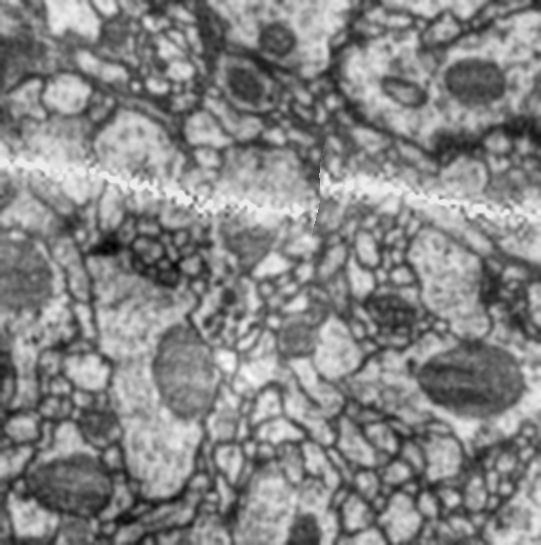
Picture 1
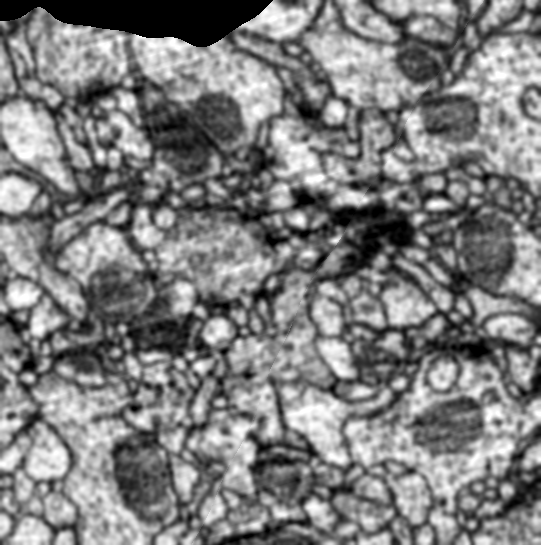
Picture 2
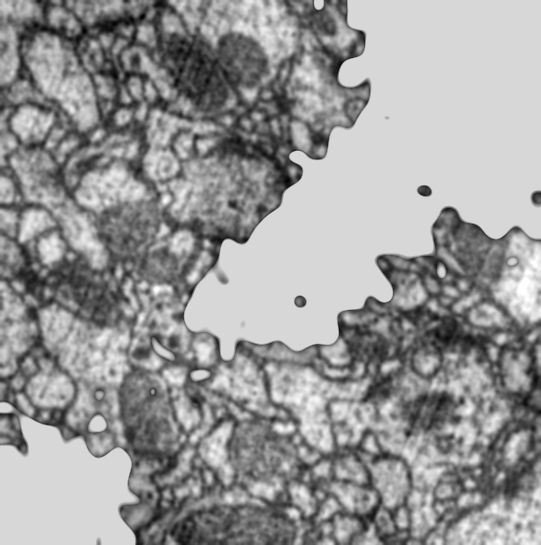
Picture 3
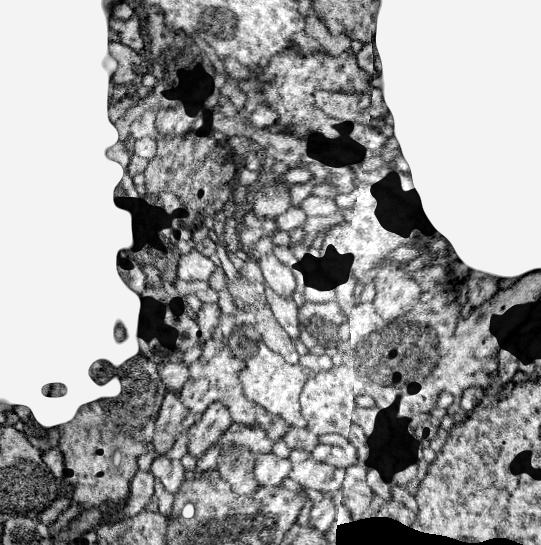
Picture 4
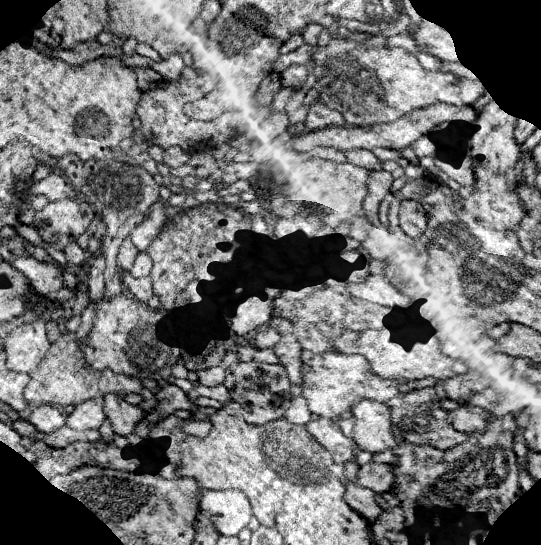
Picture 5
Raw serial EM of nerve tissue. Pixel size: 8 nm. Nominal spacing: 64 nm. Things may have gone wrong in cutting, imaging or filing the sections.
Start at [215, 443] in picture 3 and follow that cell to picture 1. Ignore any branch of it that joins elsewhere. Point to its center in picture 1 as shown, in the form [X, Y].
[268, 406]

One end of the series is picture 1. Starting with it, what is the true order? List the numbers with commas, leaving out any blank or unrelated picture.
1, 4, 5, 2, 3

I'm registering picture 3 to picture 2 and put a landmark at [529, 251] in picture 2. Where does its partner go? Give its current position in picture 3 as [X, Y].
[521, 241]

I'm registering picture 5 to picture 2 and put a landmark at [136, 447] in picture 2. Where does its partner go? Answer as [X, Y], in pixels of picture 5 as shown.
[278, 445]

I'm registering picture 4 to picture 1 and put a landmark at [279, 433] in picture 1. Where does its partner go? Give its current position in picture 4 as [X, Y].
[225, 442]

